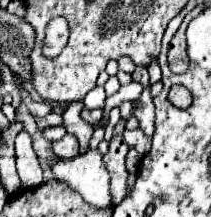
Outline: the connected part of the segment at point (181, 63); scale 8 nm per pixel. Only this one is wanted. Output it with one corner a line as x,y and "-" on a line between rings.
187,21
181,23
181,27
177,29
177,33
169,45
167,55
169,55
169,69
173,73
185,73
189,67
189,57
185,53
185,29
187,29

